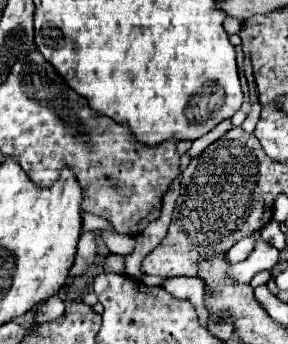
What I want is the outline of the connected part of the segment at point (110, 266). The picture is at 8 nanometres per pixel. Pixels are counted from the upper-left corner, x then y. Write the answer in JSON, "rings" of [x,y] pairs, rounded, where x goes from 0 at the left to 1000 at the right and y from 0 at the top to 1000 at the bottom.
{"rings":[[[375,741],[361,759],[361,782],[382,794],[431,794],[431,747],[424,741]]]}

